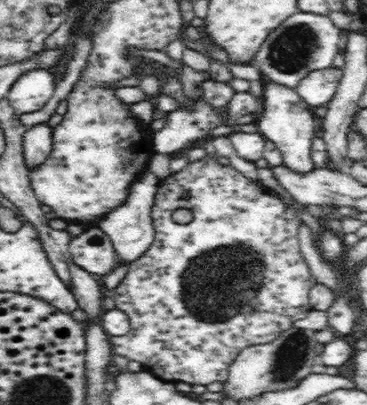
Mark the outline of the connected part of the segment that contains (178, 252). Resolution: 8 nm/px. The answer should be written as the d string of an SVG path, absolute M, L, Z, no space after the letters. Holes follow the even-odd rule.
M205 156L202 160L189 162L182 170L171 174L160 181L158 192L155 194L153 208L154 240L149 244L144 254L129 263L129 271L123 280L114 288L115 307L122 310L130 317L132 330L126 336L109 336L112 355L120 355L128 361L138 362L143 370L147 370L156 378L168 383L175 383L186 389L193 386L207 386L215 381L224 381L227 378L229 367L246 347L268 344L286 334L292 328L296 320L306 318L310 312L308 292L315 285L308 265L303 259L299 238L298 224L300 219L290 214L286 205L278 197L269 192L258 194L259 188L254 188L254 182L246 176L242 176L232 165L224 166L218 162L216 156ZM178 208L186 208L193 214L190 224L178 224L172 222L172 212Z

